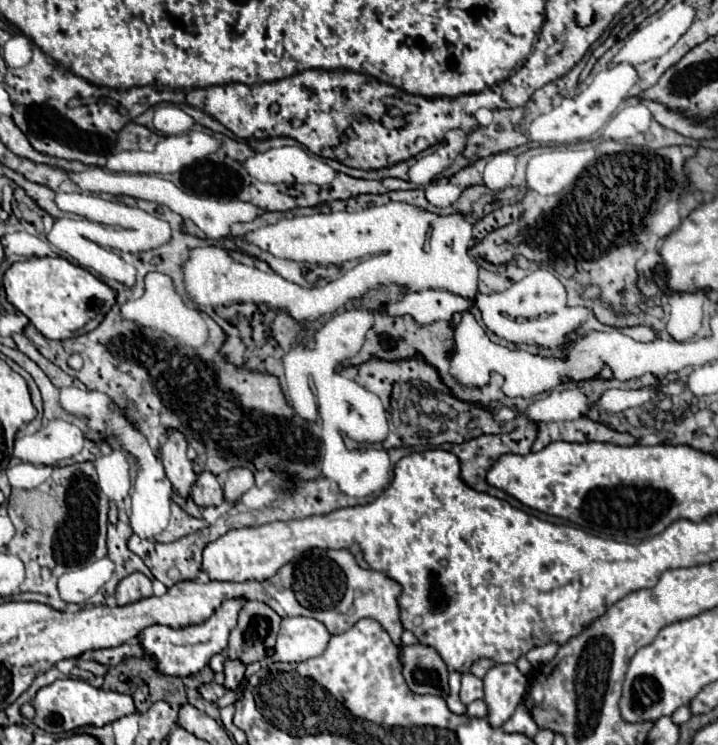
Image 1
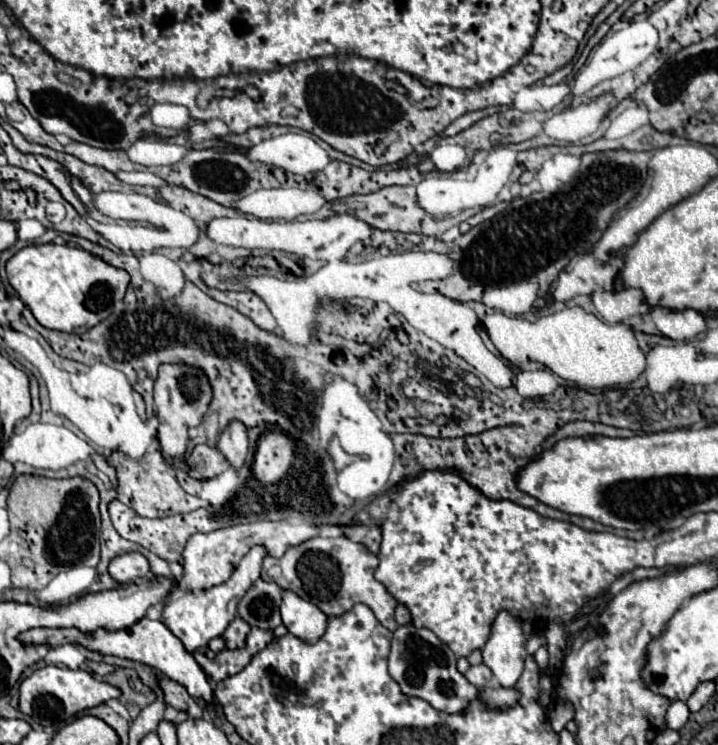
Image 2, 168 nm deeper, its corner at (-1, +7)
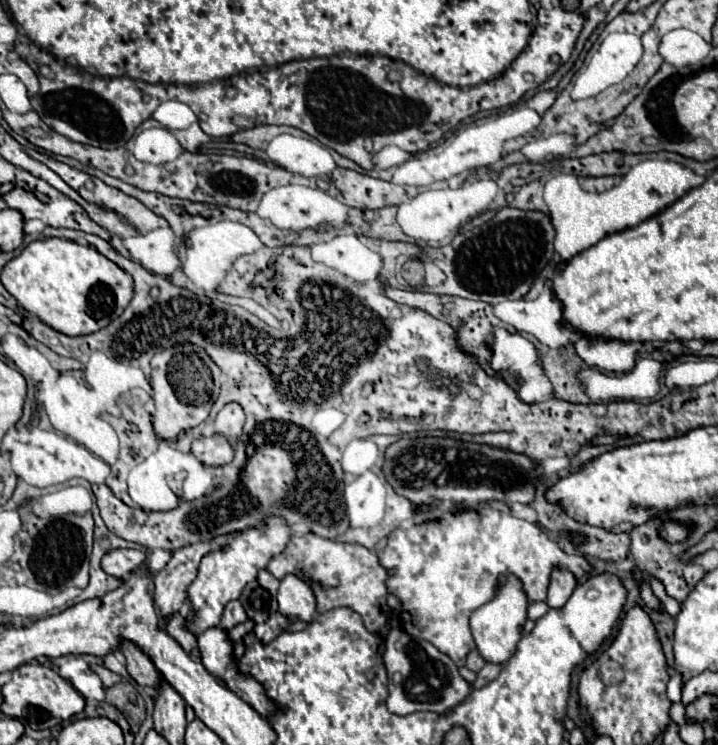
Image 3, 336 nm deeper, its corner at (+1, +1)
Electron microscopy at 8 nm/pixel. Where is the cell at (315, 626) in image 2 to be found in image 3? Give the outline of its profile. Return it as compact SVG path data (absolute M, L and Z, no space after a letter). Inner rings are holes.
M287 574L279 586L279 612L287 618L309 622L315 614L315 596L311 586L295 574Z

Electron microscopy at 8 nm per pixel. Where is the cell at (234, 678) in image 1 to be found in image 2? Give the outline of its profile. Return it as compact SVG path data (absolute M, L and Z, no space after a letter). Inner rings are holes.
M235 618L235 622L231 622L231 626L223 634L225 648L229 648L229 650L245 648L245 640L247 640L249 632L251 632L251 626L247 626L247 622L243 622L241 618Z

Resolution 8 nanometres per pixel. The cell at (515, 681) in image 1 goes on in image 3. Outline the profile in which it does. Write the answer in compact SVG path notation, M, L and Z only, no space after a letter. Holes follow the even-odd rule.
M513 574L499 576L495 596L489 602L485 602L481 608L477 608L469 620L477 650L487 662L505 664L505 660L513 656L515 646L523 636L523 624L527 620L527 606L529 606L529 600L527 600L527 592L523 590L521 580Z

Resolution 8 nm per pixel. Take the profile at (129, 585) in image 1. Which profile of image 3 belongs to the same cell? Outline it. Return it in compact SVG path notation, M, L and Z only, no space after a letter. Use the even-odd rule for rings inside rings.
M115 548L101 558L101 568L119 580L125 580L125 576L129 576L129 572L133 572L133 568L139 568L145 560L147 556L143 550Z

